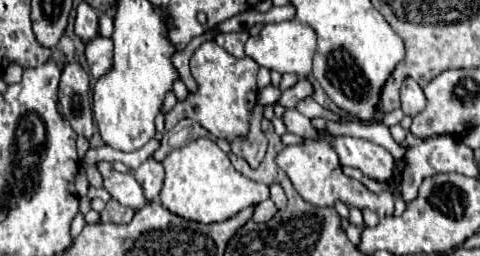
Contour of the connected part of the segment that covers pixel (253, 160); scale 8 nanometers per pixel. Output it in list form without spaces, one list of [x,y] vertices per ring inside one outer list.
[[[255,106],[251,114],[251,126],[247,136],[239,136],[231,142],[231,152],[245,158],[251,168],[257,168],[265,156],[265,134],[261,132],[263,106]]]

